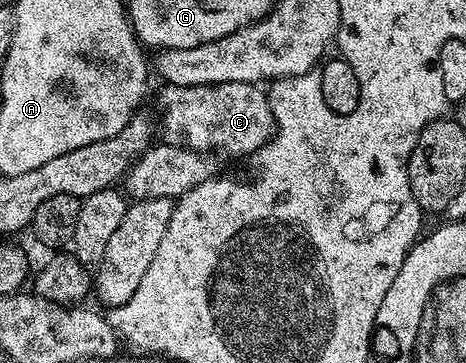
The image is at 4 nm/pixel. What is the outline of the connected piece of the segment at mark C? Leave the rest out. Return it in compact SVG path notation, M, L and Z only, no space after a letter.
M217 83L216 85L196 85L195 87L171 87L163 86L163 91L158 95L158 103L162 106L162 127L160 123L160 131L164 134L165 142L176 145L177 147L187 147L193 151L203 153L215 153L214 151L227 151L230 155L250 155L261 152L262 148L270 142L275 136L274 118L272 117L272 109L269 108L267 92L263 90L257 83Z

